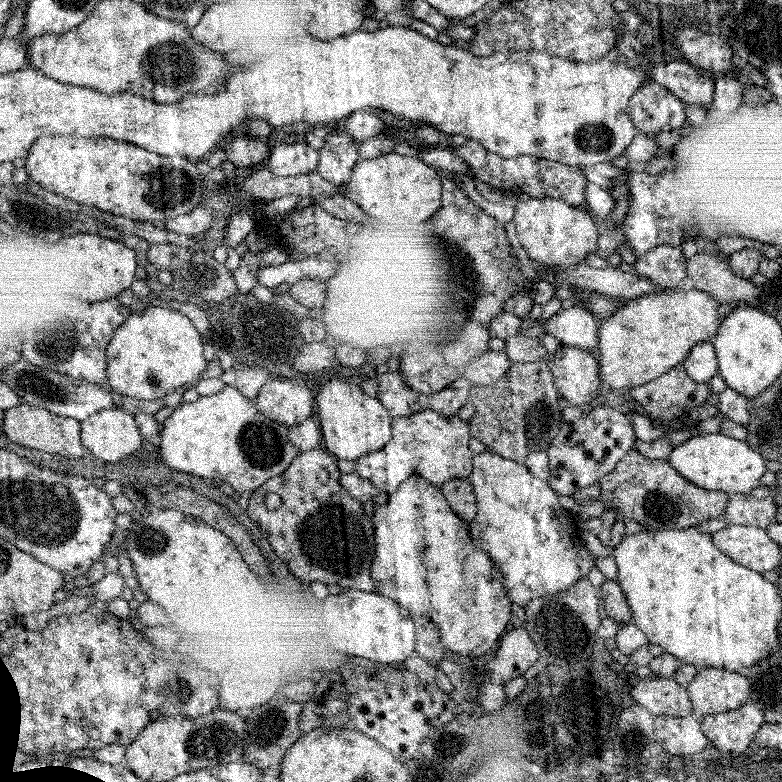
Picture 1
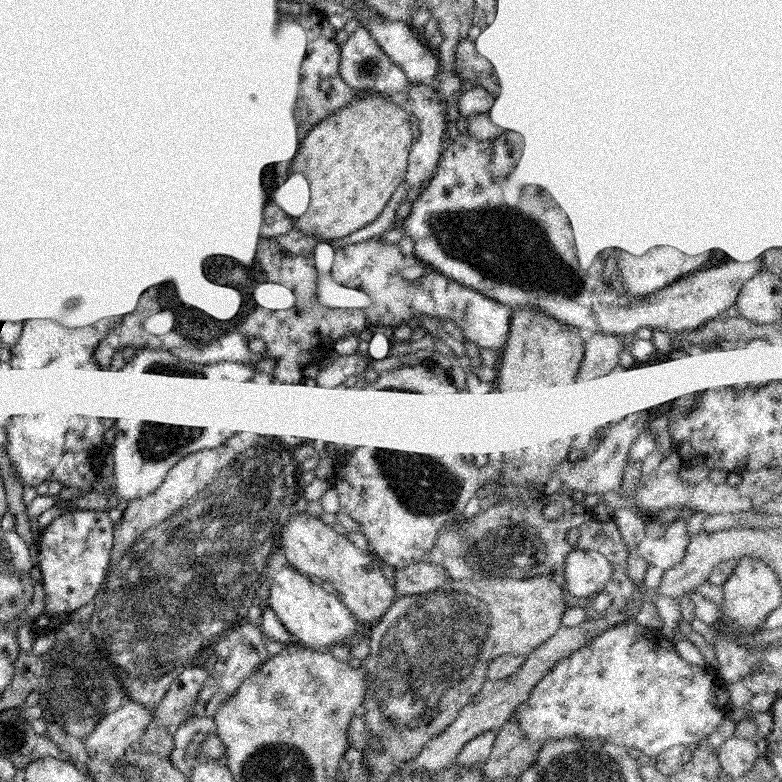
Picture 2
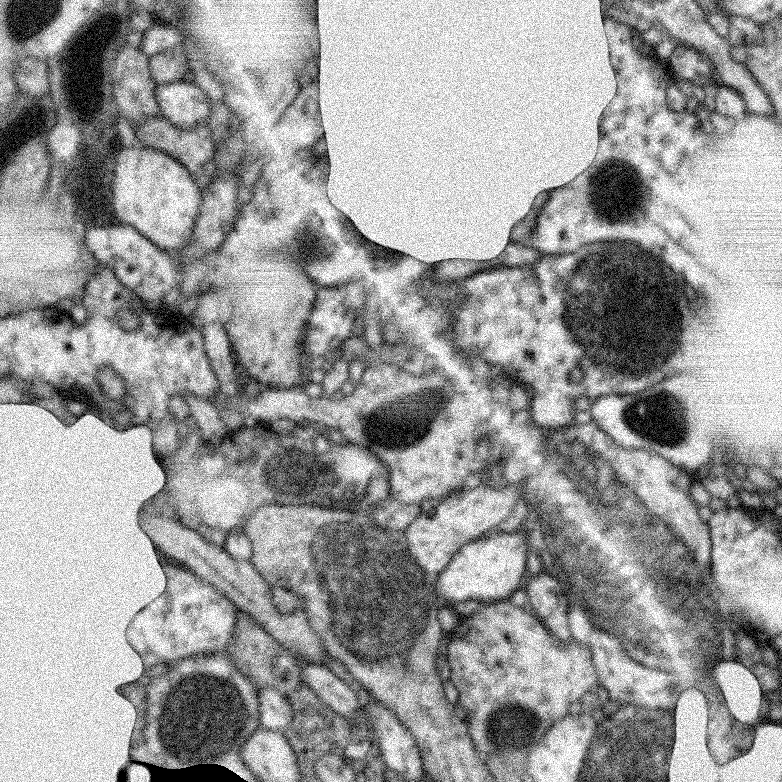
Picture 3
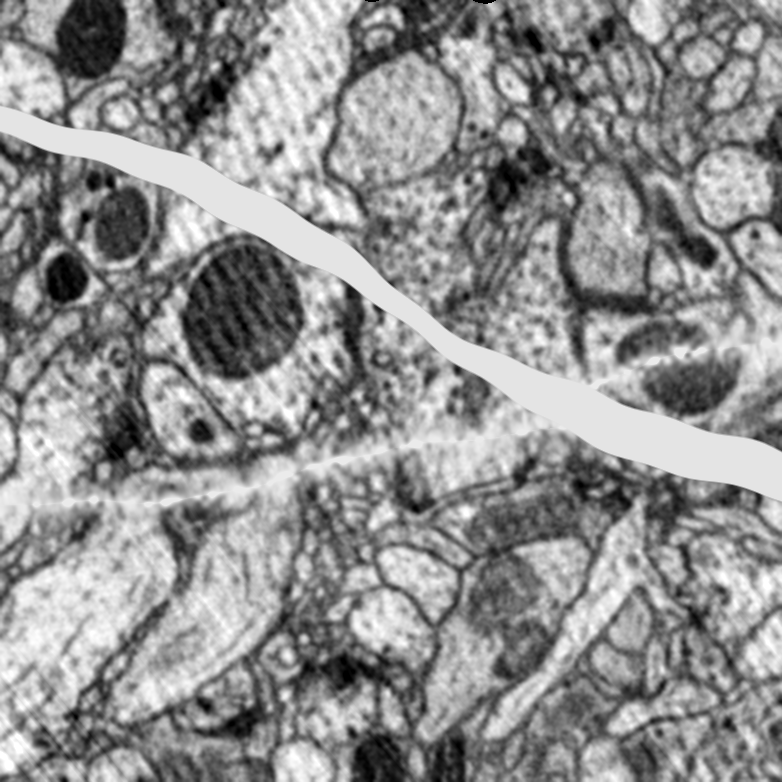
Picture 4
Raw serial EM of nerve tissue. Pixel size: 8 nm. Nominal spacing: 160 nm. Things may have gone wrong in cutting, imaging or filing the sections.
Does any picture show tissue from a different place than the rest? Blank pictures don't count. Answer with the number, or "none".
1

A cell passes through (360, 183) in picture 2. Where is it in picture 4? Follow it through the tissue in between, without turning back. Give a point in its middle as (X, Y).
(401, 118)

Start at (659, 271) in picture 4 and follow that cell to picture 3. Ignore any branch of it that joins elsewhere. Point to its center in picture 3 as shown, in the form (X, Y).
(215, 307)

